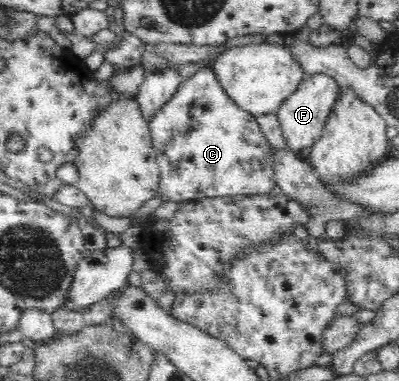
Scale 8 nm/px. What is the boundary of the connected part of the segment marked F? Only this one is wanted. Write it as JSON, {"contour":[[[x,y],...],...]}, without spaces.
{"contour":[[[313,74],[308,77],[304,77],[299,83],[299,86],[293,91],[293,94],[289,95],[288,99],[285,99],[281,106],[278,106],[276,117],[281,125],[281,133],[283,134],[283,141],[285,141],[286,149],[301,157],[305,155],[306,159],[310,156],[311,148],[321,139],[327,117],[330,110],[333,108],[333,103],[338,97],[338,84],[332,80],[332,77],[327,74]]]}

